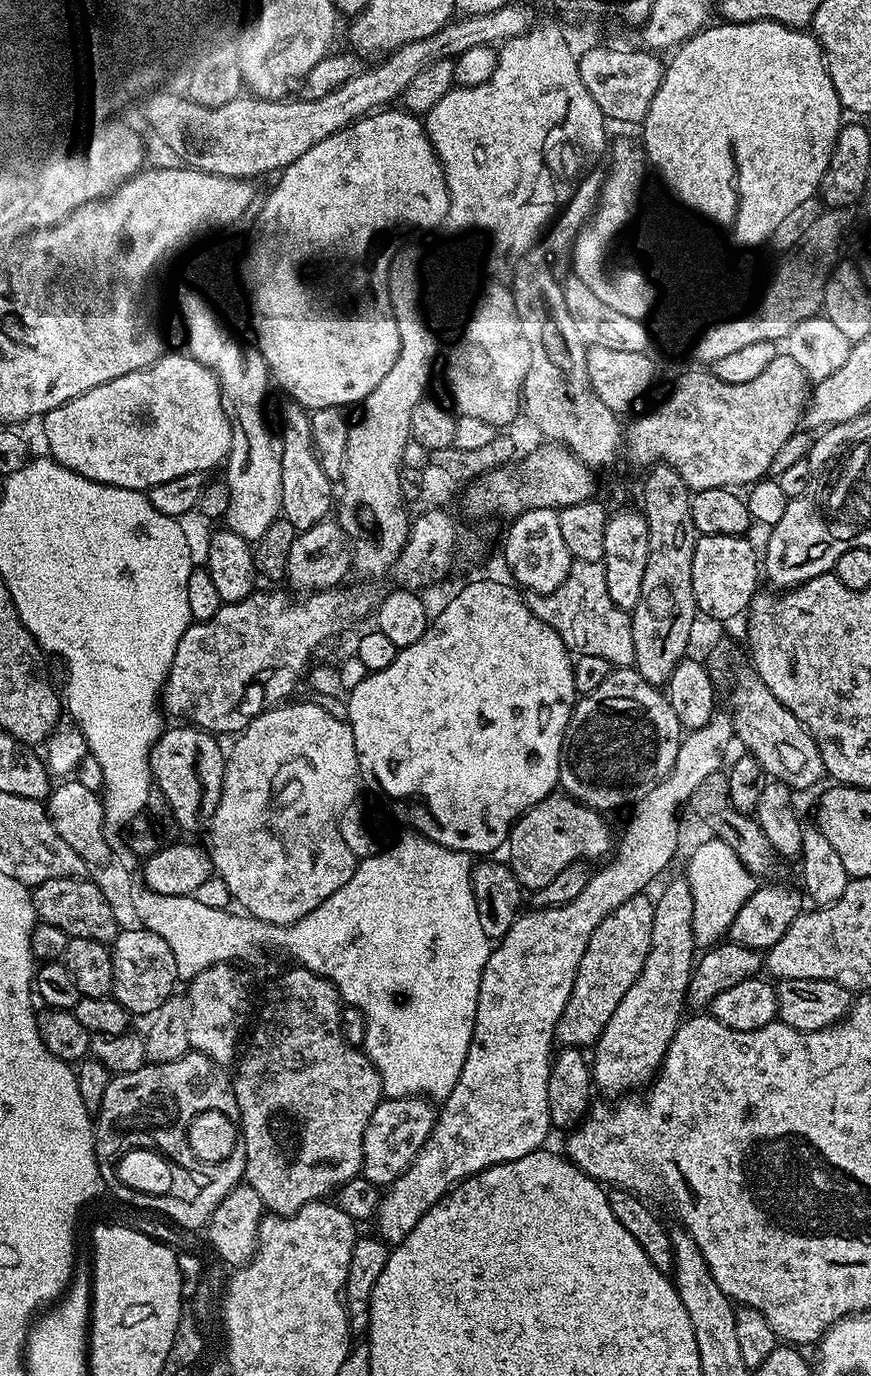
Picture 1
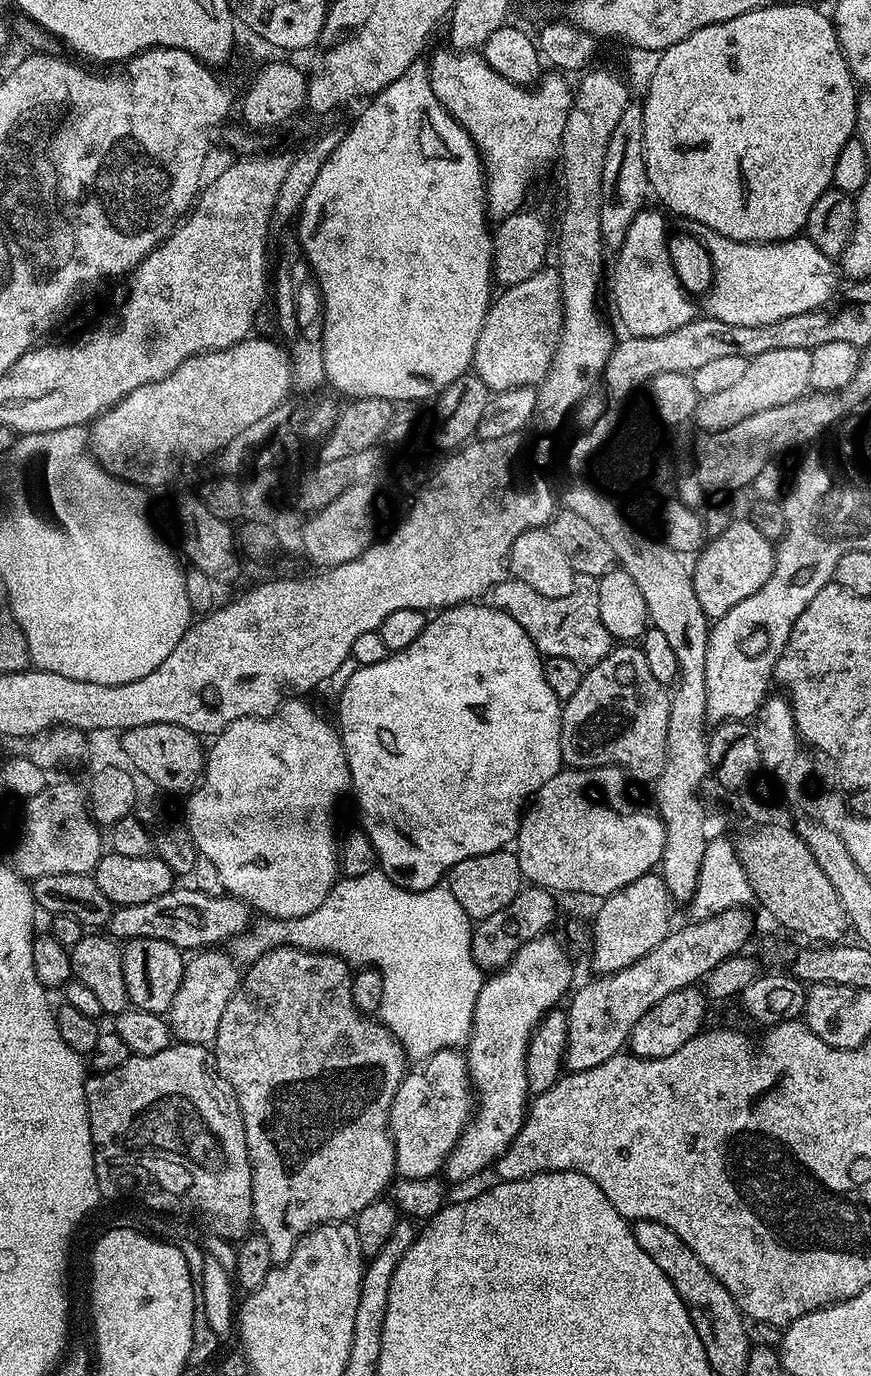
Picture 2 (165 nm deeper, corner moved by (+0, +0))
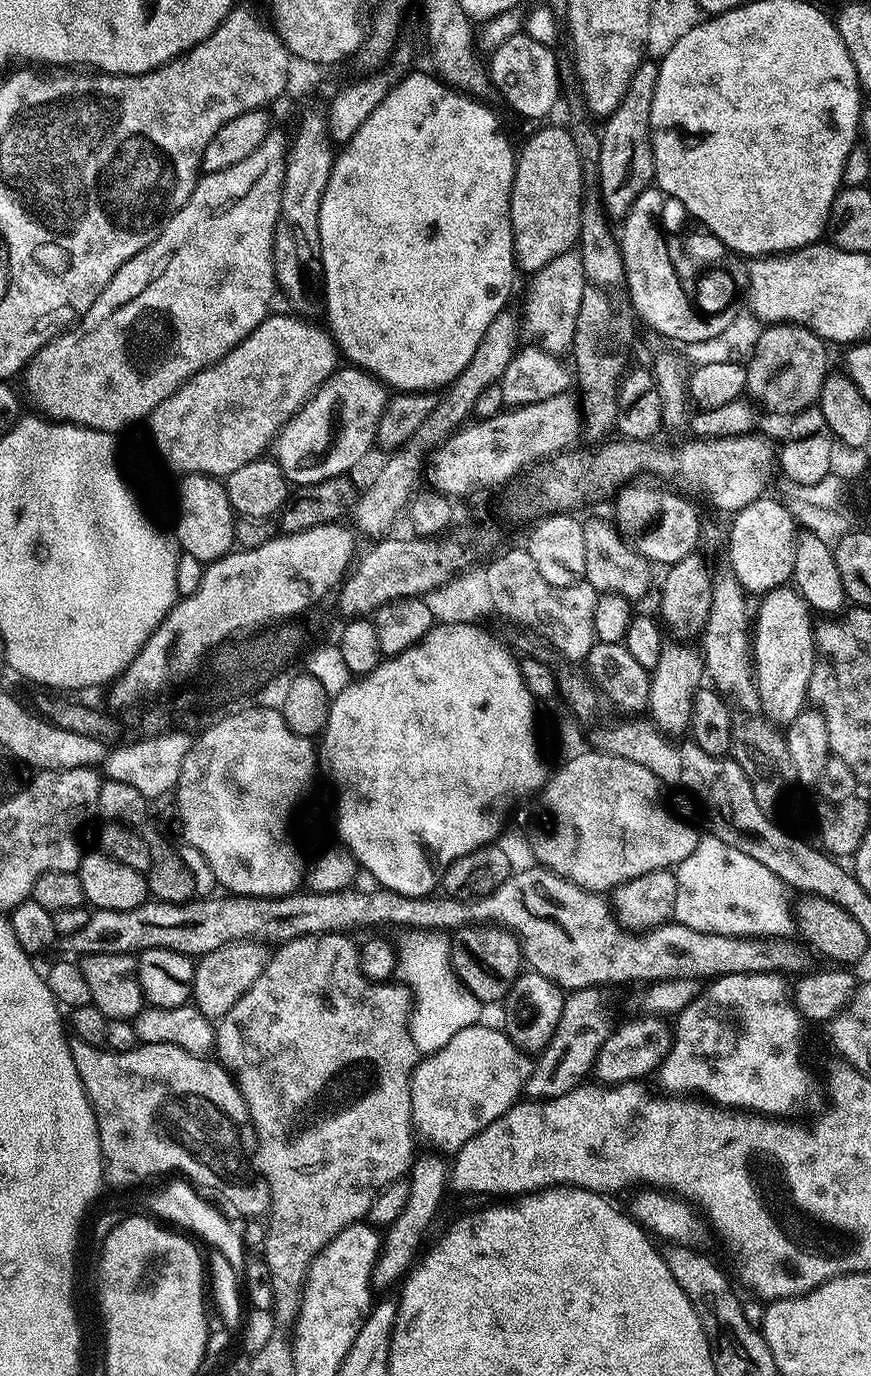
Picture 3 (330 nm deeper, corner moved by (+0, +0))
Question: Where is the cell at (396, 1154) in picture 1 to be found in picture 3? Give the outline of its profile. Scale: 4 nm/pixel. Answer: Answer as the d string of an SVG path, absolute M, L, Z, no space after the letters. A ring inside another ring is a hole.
M471 1024L466 1030L458 1030L446 1046L427 1053L412 1071L413 1129L419 1135L421 1132L435 1149L448 1154L456 1153L474 1134L506 1114L521 1099L526 1078L532 1073L533 1057L522 1052L499 1027L487 1028L486 1024Z

